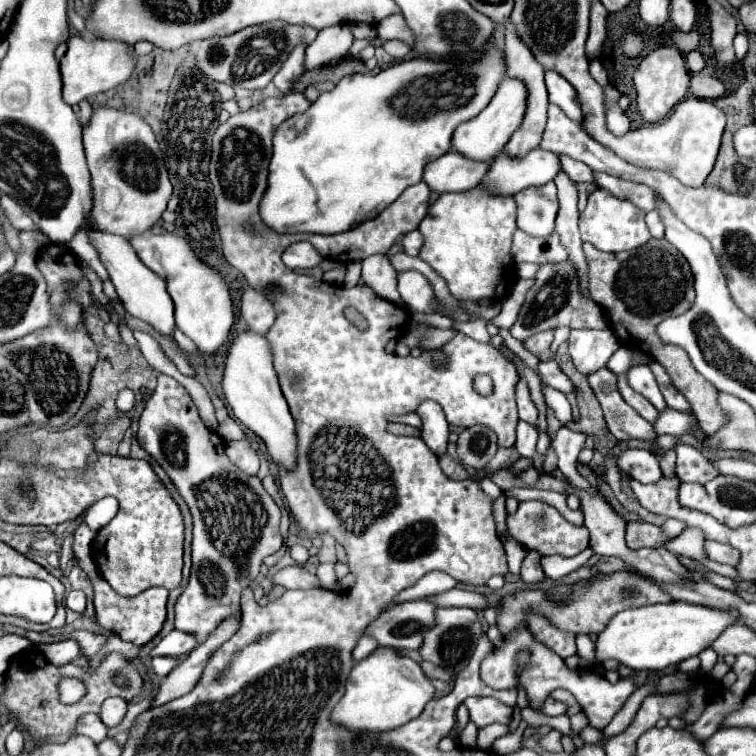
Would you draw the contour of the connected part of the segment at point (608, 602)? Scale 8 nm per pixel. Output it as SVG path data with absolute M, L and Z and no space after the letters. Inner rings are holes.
M635 572L597 574L593 578L589 578L585 584L559 584L559 586L549 588L547 592L525 588L525 590L505 596L499 602L499 608L501 608L501 612L497 614L499 632L505 636L515 626L525 624L525 618L523 618L525 608L531 608L531 610L547 616L561 630L567 630L573 634L579 634L579 632L599 634L607 626L607 622L621 610L641 608L641 606L649 606L649 604L657 604L657 602L673 602L673 598L667 592L661 592L661 588L657 588L657 584L649 584L647 578L643 578L641 574L635 574ZM593 578L599 578L599 580L595 582L595 586L587 588L587 584Z

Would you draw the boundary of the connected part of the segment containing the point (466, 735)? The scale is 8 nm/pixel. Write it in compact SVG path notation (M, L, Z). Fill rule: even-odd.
M467 724L467 728L461 732L461 744L465 748L475 748L477 746L477 728L473 724Z

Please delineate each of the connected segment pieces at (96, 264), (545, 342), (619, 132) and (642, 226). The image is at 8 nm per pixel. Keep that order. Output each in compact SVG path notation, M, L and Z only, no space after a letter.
M79 232L79 234L69 242L69 248L75 252L75 256L77 256L79 260L87 262L87 264L97 272L97 276L99 276L101 280L107 280L107 272L105 272L103 264L101 264L99 258L97 258L97 250L89 244L89 240L87 240L87 236L85 236L83 232Z
M545 330L545 332L537 332L537 336L529 336L529 340L525 340L525 348L529 352L533 352L537 358L547 360L547 348L553 340L553 330Z
M611 102L607 108L607 126L615 136L623 136L627 132L623 122L629 122L629 118L625 116L625 112L619 108L617 102Z
M597 188L595 192L589 194L587 206L579 216L579 230L581 240L591 242L601 252L627 252L651 240L651 234L643 220L643 210L633 206L629 200L621 200L609 194L603 188Z

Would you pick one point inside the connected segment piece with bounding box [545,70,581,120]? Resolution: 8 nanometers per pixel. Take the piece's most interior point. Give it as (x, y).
(561, 93)

